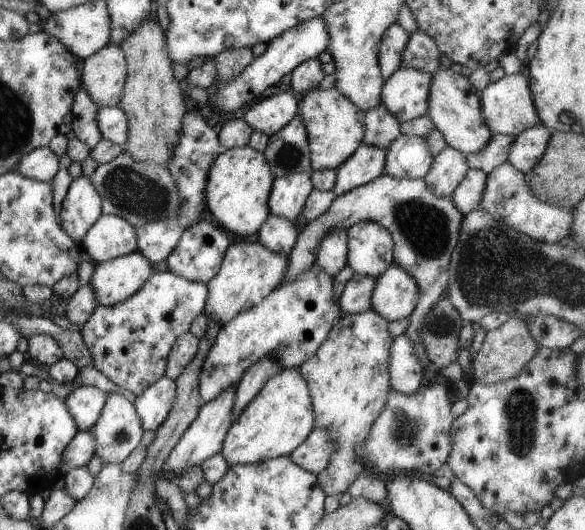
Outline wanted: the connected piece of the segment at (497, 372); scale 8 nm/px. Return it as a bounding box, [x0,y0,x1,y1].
[472,316,539,385]

